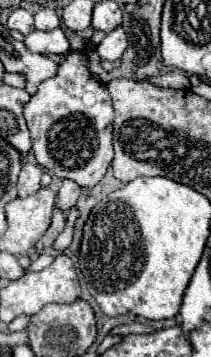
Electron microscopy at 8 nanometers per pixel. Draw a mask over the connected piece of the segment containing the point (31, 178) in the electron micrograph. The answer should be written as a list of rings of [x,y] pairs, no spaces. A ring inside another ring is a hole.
[[[23,163],[17,189],[19,189],[19,197],[29,197],[37,193],[41,189],[41,167],[35,163]]]

